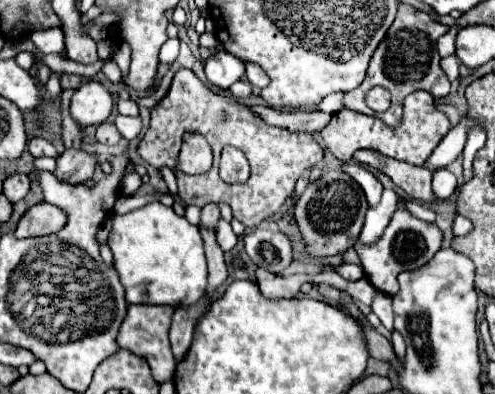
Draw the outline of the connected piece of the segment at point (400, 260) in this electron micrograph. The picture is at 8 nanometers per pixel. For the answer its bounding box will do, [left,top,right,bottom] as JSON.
[354,208,442,296]

